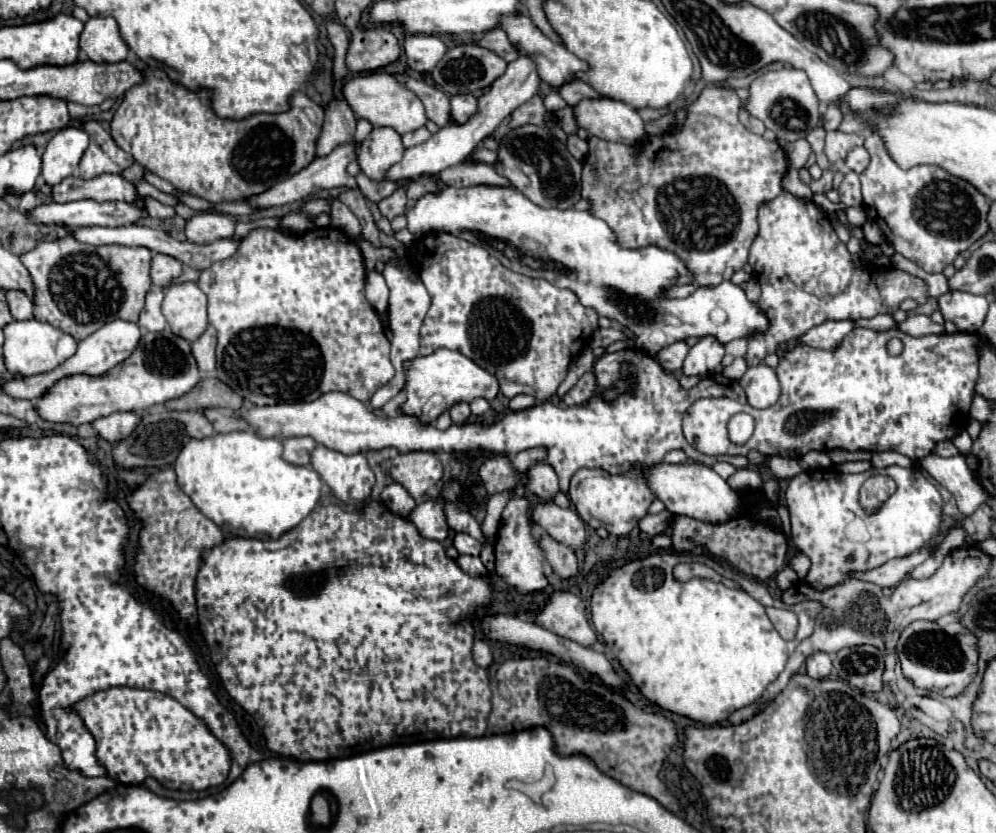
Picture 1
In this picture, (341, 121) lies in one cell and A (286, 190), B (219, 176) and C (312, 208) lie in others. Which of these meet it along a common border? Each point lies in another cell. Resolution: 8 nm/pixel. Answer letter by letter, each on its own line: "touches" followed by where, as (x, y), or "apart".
A: touches (341, 143)
B: touches (320, 132)
C: apart

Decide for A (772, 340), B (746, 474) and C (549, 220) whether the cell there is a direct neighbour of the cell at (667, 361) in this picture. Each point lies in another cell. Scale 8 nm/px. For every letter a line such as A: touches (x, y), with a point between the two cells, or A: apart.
A: apart
B: apart
C: touches (669, 345)

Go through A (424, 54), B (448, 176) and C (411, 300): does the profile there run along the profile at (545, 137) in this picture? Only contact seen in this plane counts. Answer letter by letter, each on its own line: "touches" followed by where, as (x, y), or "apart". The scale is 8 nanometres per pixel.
A: apart
B: touches (503, 175)
C: apart

